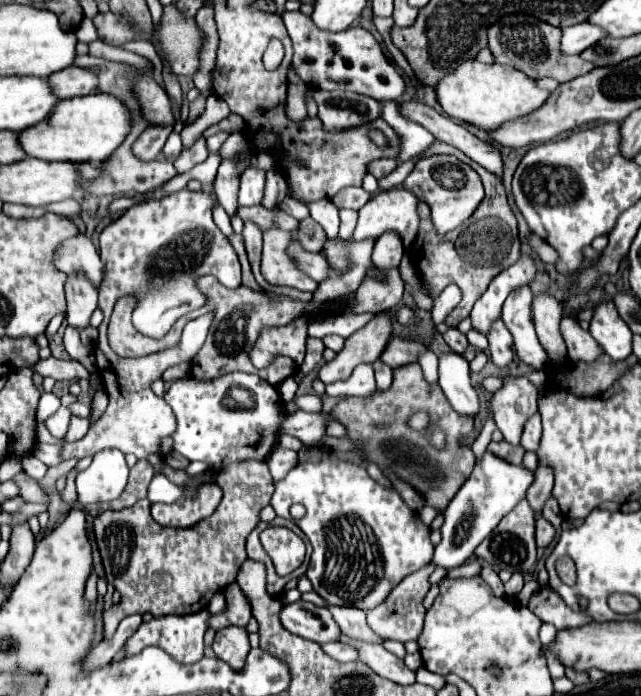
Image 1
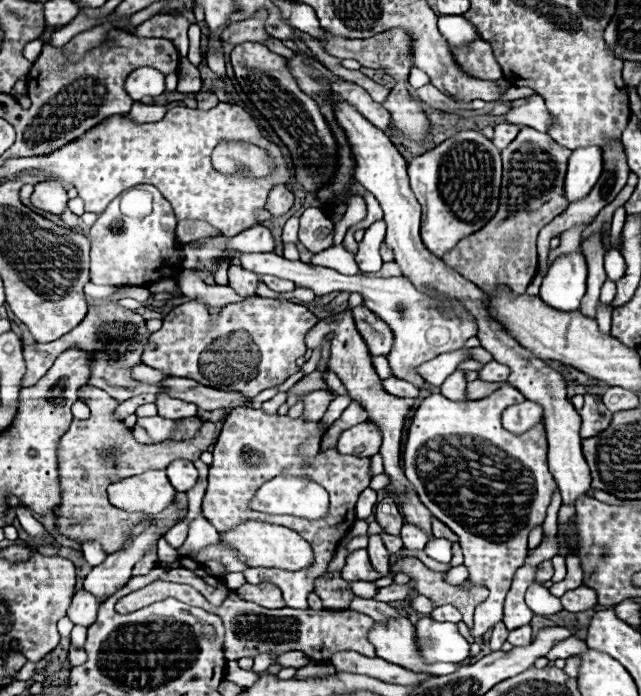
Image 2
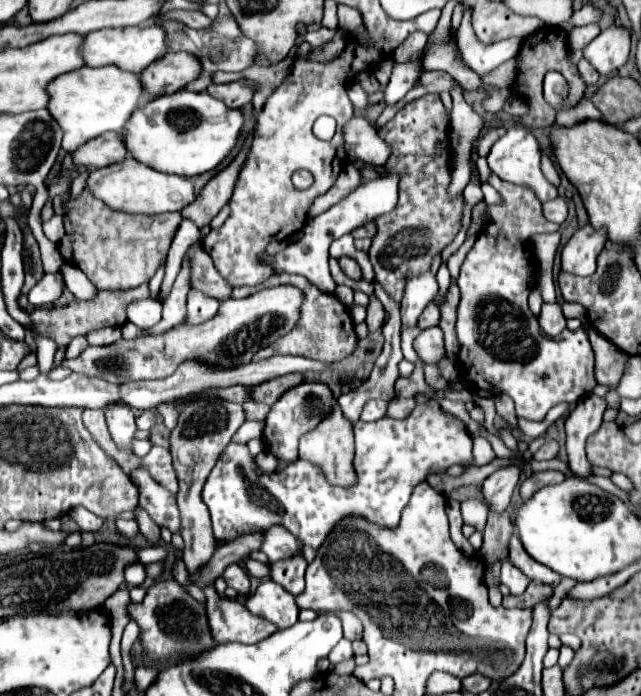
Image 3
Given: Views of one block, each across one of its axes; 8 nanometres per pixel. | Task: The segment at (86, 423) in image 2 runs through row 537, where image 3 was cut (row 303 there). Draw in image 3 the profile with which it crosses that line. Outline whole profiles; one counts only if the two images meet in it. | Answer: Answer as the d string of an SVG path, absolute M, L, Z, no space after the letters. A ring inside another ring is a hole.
M142 284L134 290L98 292L96 298L92 298L92 300L74 300L66 306L58 306L58 308L38 308L32 312L32 320L40 334L48 334L50 338L54 338L58 342L58 346L68 346L72 338L86 336L92 330L100 330L106 326L122 326L126 322L128 304L134 300L142 300L142 298L154 298L154 300L158 298L160 300L160 296L150 294L148 284Z

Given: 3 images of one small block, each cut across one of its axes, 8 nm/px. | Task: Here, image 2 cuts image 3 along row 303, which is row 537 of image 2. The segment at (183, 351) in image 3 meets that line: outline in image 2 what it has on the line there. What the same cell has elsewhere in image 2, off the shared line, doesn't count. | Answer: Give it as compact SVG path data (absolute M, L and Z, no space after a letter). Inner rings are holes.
M244 522L230 532L222 532L220 538L238 550L238 556L248 566L262 566L262 568L280 568L280 570L304 570L314 562L314 552L310 544L290 528L282 528L276 524L266 522Z

